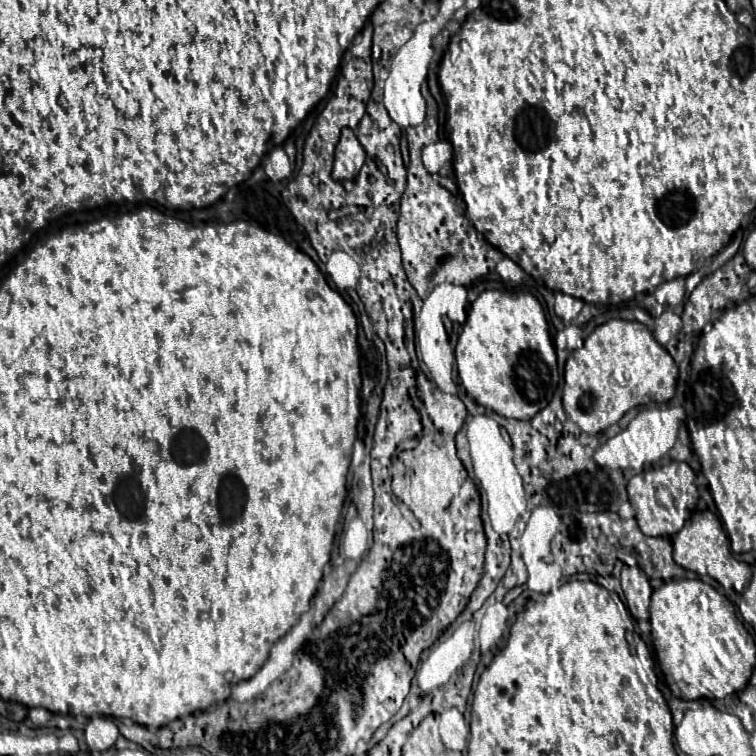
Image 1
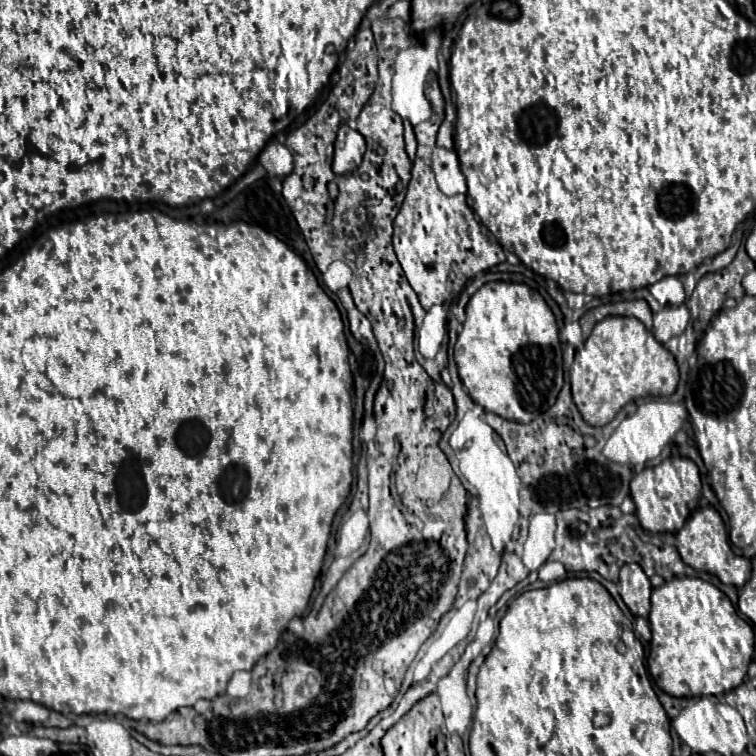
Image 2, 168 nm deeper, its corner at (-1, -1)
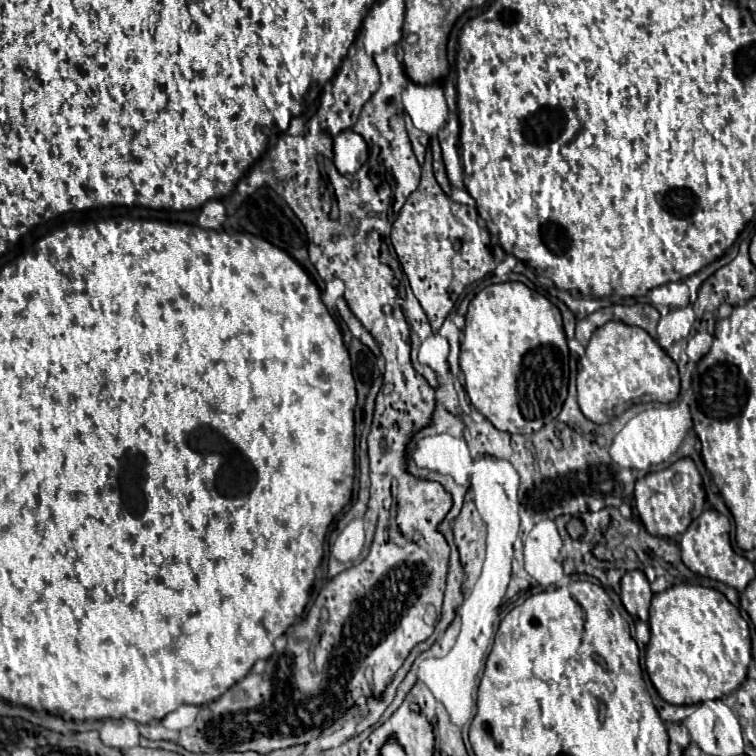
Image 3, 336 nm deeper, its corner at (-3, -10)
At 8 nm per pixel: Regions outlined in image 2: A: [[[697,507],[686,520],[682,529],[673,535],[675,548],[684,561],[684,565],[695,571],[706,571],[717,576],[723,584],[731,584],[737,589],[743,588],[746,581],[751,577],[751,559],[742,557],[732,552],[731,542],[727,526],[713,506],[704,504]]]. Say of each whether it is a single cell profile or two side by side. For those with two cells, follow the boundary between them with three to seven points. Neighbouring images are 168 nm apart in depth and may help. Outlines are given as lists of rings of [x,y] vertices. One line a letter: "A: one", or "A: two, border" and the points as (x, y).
A: one

